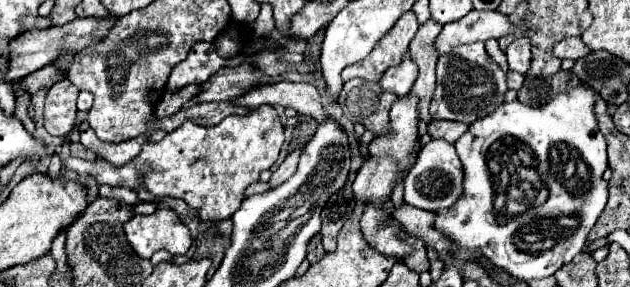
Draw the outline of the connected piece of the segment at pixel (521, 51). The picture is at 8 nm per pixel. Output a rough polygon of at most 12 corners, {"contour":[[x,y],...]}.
{"contour":[[529,38],[513,40],[507,50],[509,70],[525,74],[531,64]]}

